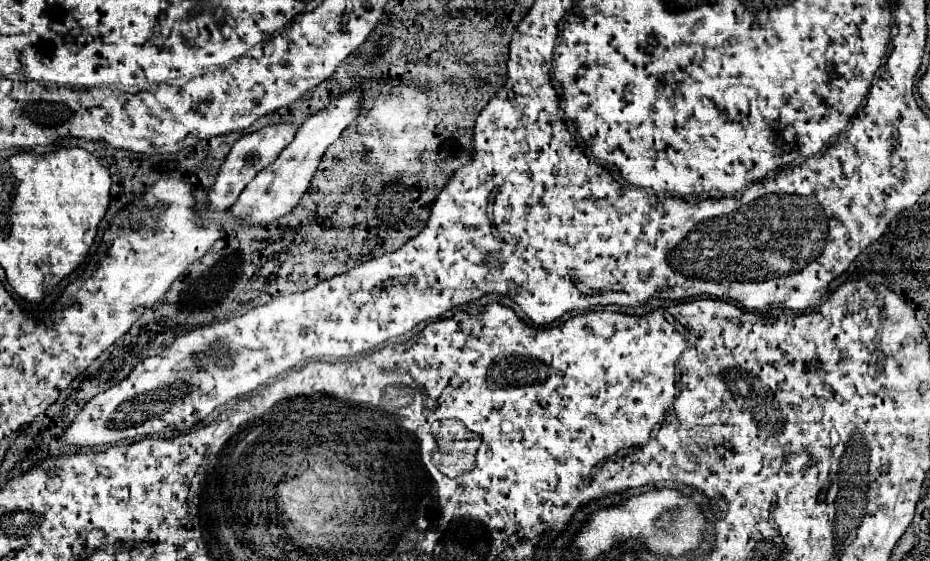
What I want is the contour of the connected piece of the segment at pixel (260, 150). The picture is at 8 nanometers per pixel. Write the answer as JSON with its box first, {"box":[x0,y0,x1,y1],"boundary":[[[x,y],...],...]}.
{"box":[207,125,297,213],"boundary":[[[271,125],[271,127],[265,127],[265,129],[259,129],[251,135],[245,135],[241,137],[233,149],[229,151],[229,155],[225,157],[219,173],[217,173],[217,179],[213,183],[213,187],[207,191],[207,211],[211,213],[223,213],[227,211],[235,201],[237,197],[243,193],[243,189],[253,181],[253,177],[263,171],[267,165],[271,165],[283,147],[289,145],[289,141],[293,141],[297,133],[297,127],[295,125]]]}

